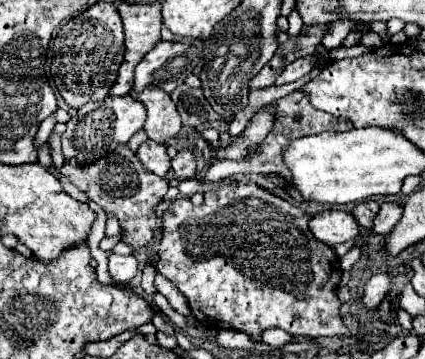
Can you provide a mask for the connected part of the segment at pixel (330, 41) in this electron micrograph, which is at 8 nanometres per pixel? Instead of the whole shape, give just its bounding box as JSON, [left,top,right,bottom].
[323,20,353,50]

